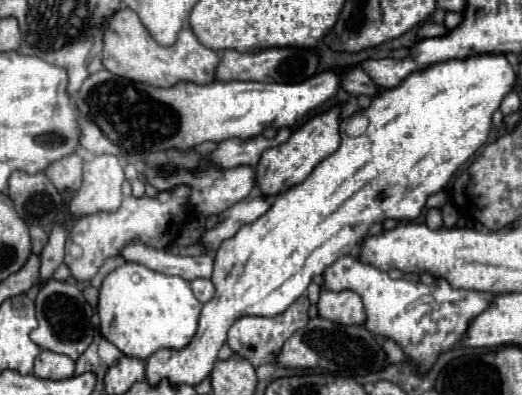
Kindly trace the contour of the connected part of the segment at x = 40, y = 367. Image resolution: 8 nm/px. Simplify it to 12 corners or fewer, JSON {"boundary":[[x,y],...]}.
{"boundary":[[44,349],[36,357],[34,375],[68,379],[74,361]]}

